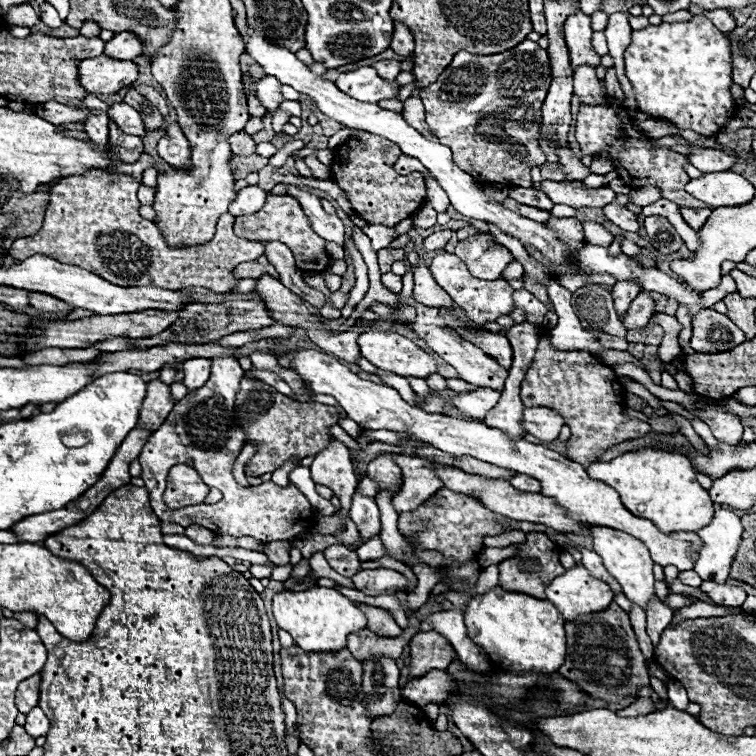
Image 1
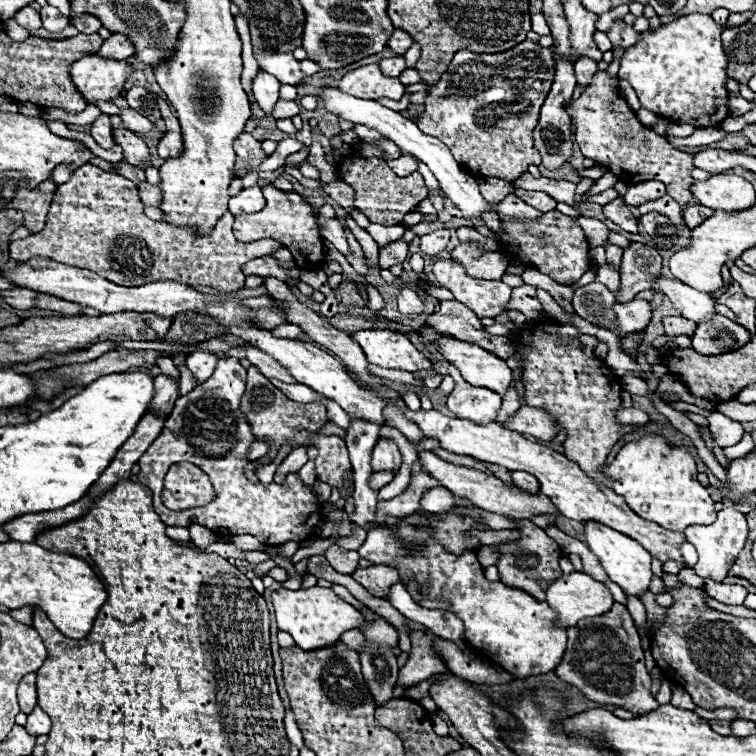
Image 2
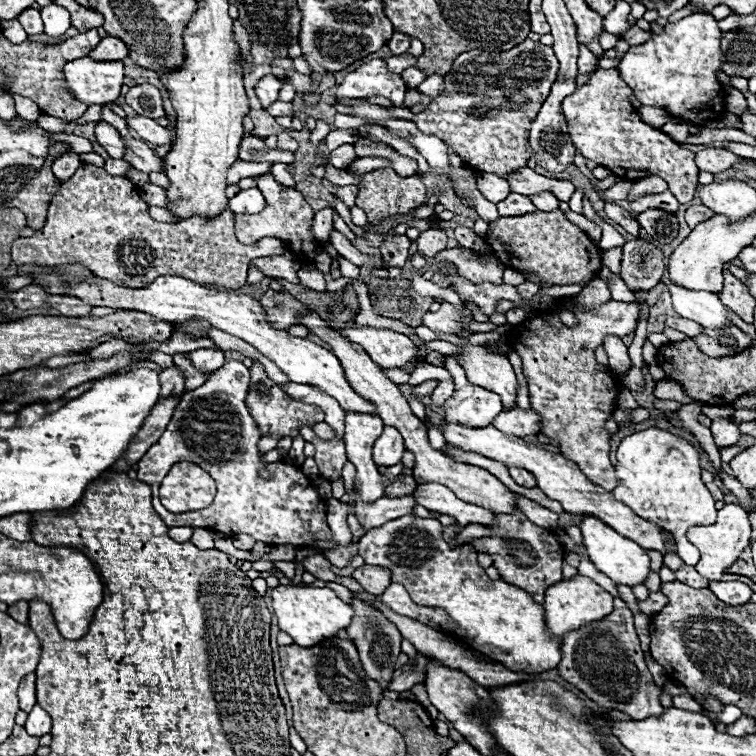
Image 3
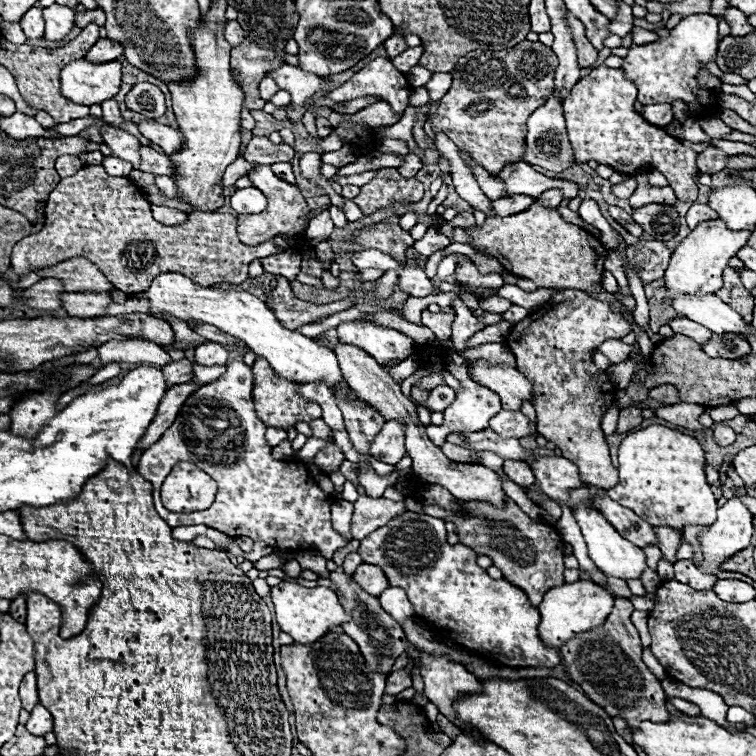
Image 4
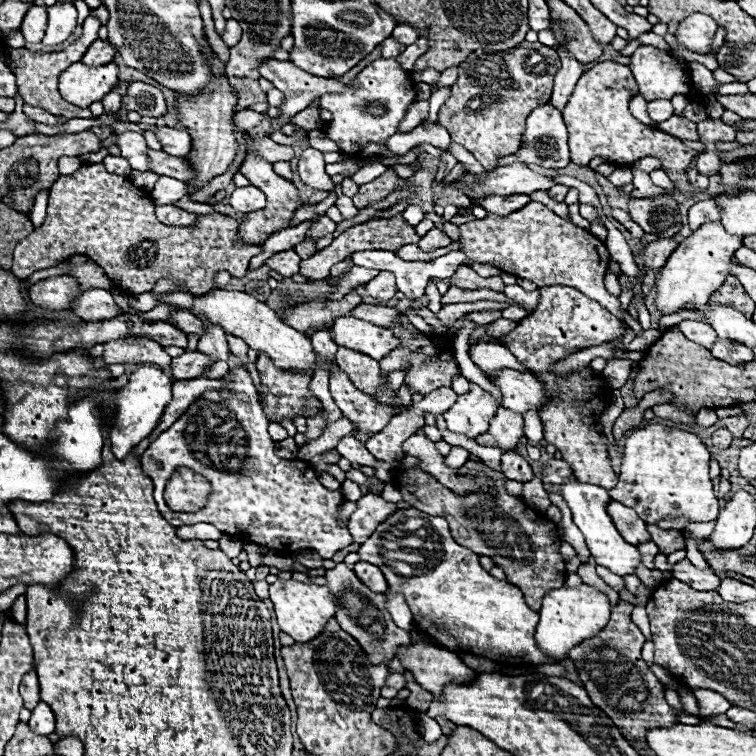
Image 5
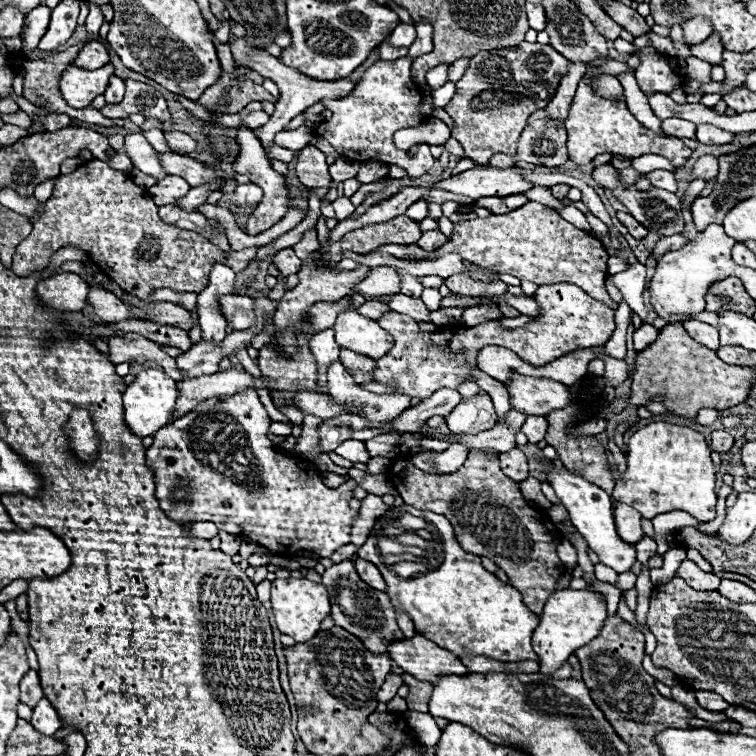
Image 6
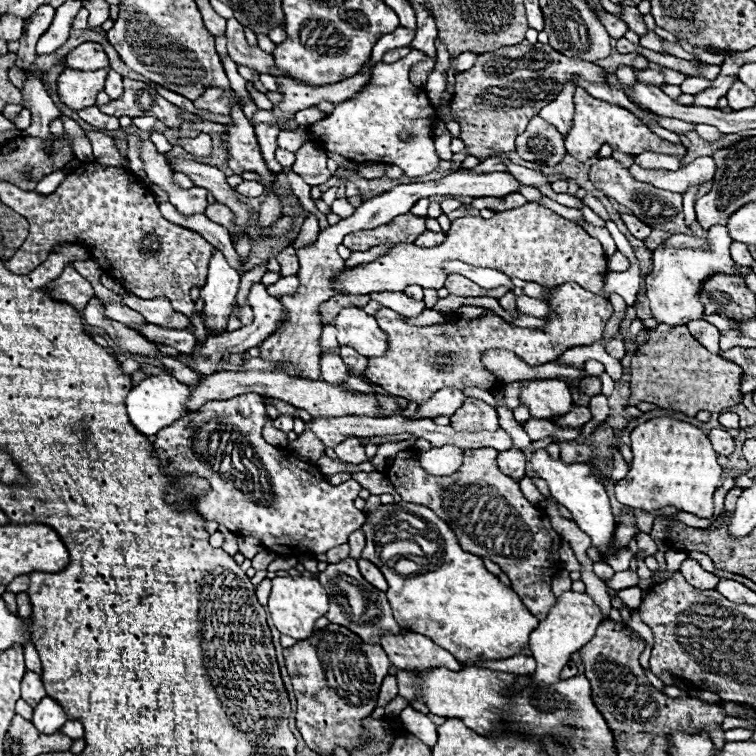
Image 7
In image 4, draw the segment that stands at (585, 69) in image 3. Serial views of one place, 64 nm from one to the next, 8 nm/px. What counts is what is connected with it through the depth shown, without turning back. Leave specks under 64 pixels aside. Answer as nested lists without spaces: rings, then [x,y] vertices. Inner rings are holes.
[[[570,12],[566,16],[566,20],[568,20],[568,24],[570,24],[572,32],[574,32],[574,42],[576,42],[576,50],[578,50],[578,64],[580,64],[580,68],[590,68],[596,62],[598,52],[588,42],[588,38],[584,34],[584,26]]]

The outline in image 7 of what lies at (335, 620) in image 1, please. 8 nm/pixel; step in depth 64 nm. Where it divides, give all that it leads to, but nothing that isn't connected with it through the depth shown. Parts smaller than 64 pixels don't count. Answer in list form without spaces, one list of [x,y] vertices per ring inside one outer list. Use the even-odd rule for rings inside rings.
[[[276,576],[272,580],[268,610],[272,614],[272,620],[274,620],[276,628],[282,634],[292,636],[296,640],[308,640],[312,636],[312,632],[314,632],[316,620],[322,618],[328,612],[328,594],[326,594],[324,586],[316,578],[306,578],[306,576],[280,578],[280,576]]]

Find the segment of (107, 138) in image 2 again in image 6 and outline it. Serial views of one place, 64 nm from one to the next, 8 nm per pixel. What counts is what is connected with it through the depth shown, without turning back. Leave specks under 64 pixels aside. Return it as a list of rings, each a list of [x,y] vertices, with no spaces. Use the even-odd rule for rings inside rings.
[[[126,134],[124,136],[124,150],[130,156],[134,168],[142,170],[144,174],[156,176],[158,180],[162,180],[166,176],[162,172],[162,166],[158,164],[154,148],[146,142],[146,138],[142,134]]]

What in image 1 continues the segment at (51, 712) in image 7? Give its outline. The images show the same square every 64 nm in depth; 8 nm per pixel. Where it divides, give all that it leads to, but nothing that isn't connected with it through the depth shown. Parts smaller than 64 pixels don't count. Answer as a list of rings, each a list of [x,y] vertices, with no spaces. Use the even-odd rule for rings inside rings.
[[[36,706],[32,712],[28,712],[24,728],[26,728],[26,732],[30,732],[30,736],[38,738],[38,736],[46,736],[46,734],[48,734],[50,722],[48,722],[48,718],[44,716],[44,712]]]

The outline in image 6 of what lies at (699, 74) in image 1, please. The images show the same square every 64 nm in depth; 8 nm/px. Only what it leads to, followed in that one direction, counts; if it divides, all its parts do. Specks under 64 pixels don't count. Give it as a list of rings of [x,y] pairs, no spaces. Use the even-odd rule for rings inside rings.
[[[702,16],[686,20],[686,24],[682,24],[682,30],[684,30],[684,40],[688,46],[698,46],[698,44],[706,42],[708,36],[714,32],[710,20],[706,20]],[[646,46],[638,52],[640,66],[634,68],[636,82],[642,92],[666,92],[682,88],[686,78],[670,68],[668,56],[660,54],[656,48]]]

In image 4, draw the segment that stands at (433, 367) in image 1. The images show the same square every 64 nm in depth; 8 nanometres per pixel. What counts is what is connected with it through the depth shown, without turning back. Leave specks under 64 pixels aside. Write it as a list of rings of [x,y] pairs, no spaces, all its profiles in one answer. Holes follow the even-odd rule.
[[[344,322],[336,328],[340,342],[352,344],[374,356],[382,366],[396,366],[410,358],[418,344],[406,334],[370,322]]]

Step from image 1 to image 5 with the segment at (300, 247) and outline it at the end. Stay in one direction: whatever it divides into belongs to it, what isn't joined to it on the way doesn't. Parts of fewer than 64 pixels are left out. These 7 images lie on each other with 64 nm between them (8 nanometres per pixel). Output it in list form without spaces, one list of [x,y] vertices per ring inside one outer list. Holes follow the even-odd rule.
[[[248,150],[246,154],[246,160],[242,162],[240,166],[240,172],[250,180],[250,184],[254,184],[256,188],[262,188],[262,192],[266,194],[266,208],[258,210],[258,212],[250,212],[250,214],[244,214],[242,216],[242,222],[240,222],[240,228],[238,228],[238,234],[240,238],[246,242],[246,244],[264,244],[270,234],[274,232],[280,232],[284,228],[292,228],[292,216],[298,208],[302,208],[302,202],[300,202],[300,196],[298,196],[298,190],[292,182],[284,180],[282,176],[278,176],[274,170],[272,170],[272,164],[264,162],[260,156],[256,156],[254,152]]]

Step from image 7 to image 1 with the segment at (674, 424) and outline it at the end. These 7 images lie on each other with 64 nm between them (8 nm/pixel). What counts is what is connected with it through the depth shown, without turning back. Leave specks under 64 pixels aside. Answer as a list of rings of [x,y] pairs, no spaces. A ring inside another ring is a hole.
[[[640,448],[638,452],[624,452],[610,462],[592,464],[588,476],[612,486],[632,514],[652,520],[652,524],[666,534],[696,532],[710,524],[714,516],[714,502],[710,500],[708,490],[698,484],[696,472],[684,454]]]

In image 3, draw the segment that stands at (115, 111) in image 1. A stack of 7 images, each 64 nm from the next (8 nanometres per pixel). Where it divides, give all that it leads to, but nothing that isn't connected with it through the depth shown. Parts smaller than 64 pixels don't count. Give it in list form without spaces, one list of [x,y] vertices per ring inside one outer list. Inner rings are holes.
[[[136,114],[136,116],[126,116],[126,124],[130,128],[134,128],[140,134],[140,138],[144,138],[146,142],[152,142],[156,146],[170,142],[170,130],[164,126],[158,126],[156,120],[150,120],[146,116]]]

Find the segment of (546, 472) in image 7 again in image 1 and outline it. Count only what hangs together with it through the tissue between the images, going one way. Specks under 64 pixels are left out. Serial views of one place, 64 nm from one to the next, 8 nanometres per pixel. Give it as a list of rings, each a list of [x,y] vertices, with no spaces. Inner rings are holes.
[[[606,526],[592,528],[592,538],[594,538],[594,552],[598,556],[602,556],[606,570],[618,580],[626,598],[632,604],[646,608],[654,596],[654,574],[652,574],[654,562],[650,558],[648,548],[640,540],[636,540],[634,536],[606,528]]]

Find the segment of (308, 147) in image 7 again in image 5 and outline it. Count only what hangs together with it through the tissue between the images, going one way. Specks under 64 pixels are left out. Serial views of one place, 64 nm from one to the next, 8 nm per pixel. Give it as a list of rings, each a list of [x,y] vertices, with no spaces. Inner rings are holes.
[[[308,148],[300,156],[298,174],[300,174],[302,182],[308,186],[312,186],[316,190],[324,190],[324,192],[334,192],[334,184],[332,184],[330,176],[326,174],[324,166],[326,166],[326,162],[322,158],[322,152]]]

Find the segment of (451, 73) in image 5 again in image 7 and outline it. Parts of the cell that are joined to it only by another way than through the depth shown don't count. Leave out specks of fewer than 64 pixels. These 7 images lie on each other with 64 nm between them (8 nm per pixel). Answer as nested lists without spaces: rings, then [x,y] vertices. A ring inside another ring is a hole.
[[[460,54],[460,56],[456,58],[454,76],[456,76],[456,74],[460,74],[460,72],[466,72],[466,70],[470,70],[470,68],[474,66],[474,62],[476,62],[476,54]]]

